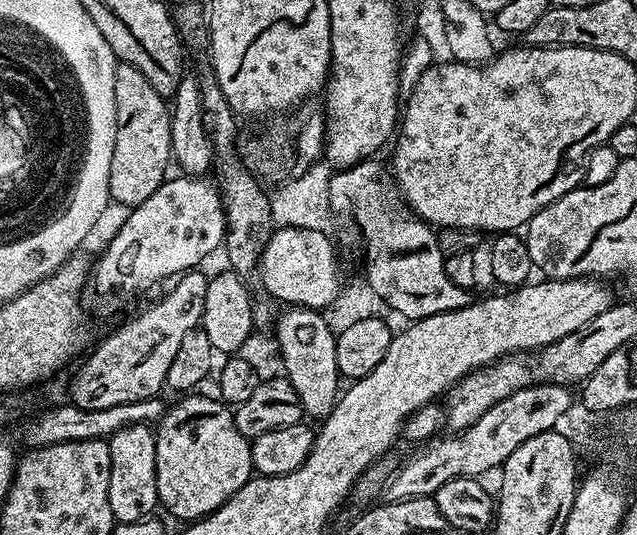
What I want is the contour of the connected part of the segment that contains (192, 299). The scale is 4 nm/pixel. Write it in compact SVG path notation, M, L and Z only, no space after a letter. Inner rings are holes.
M190 270L179 276L167 294L125 321L96 348L73 380L73 404L85 410L105 410L161 394L180 343L201 322L210 279L200 272Z

